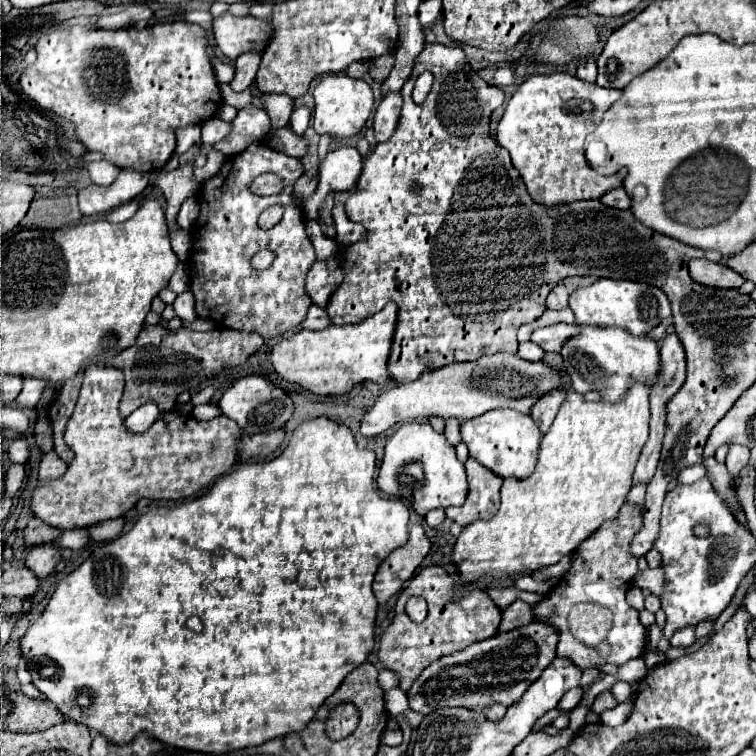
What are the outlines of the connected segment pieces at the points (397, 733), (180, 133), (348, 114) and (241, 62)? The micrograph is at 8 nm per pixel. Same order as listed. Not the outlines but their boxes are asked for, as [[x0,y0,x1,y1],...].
[[382,727,402,745],[175,125,201,155],[314,73,374,139],[230,49,262,91]]

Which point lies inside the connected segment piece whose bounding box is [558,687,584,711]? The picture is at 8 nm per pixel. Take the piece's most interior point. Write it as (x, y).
(572, 698)

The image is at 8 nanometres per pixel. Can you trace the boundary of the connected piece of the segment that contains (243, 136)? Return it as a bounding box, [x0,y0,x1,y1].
[214,105,270,157]

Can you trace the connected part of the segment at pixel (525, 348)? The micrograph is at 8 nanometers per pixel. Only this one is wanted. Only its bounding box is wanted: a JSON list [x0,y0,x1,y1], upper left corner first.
[518,341,544,361]

